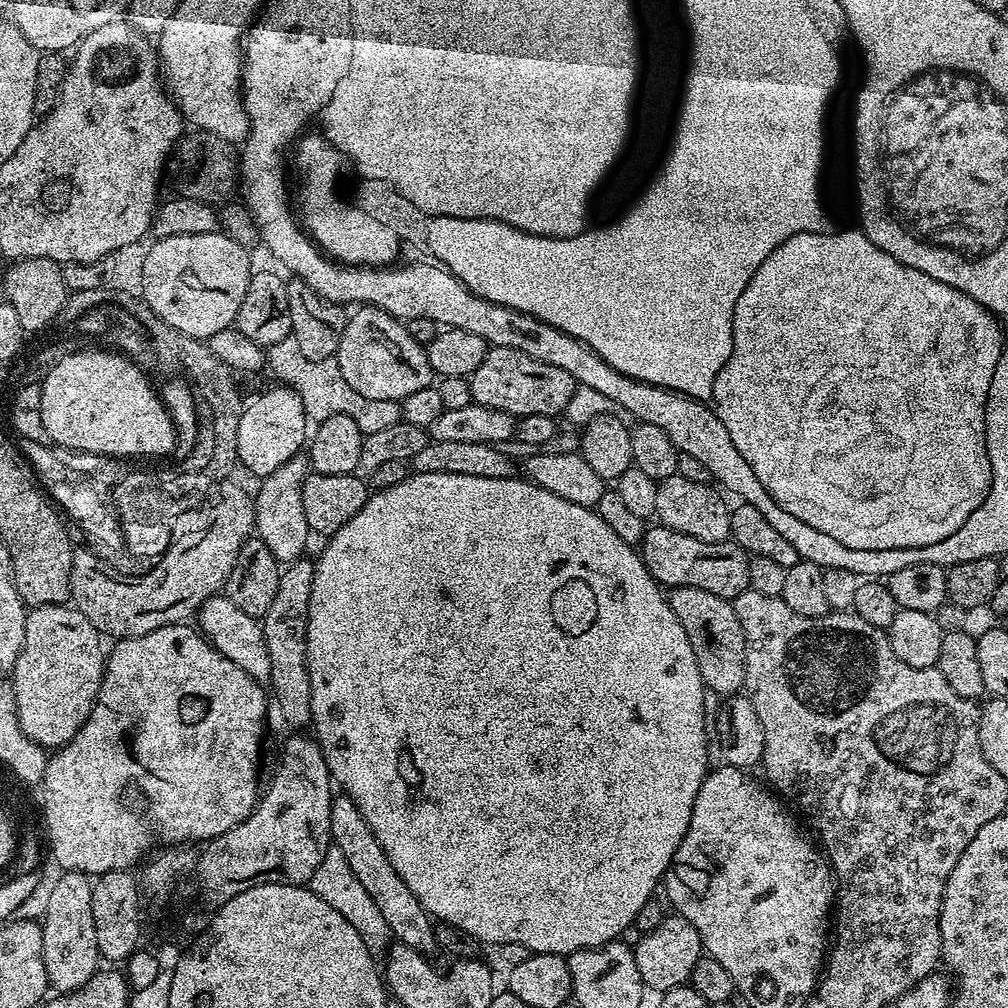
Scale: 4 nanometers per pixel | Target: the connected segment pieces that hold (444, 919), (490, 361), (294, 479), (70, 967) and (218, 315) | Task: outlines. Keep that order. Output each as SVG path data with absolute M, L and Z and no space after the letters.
M425 472L410 474L402 482L398 482L398 486L373 491L362 510L358 510L358 514L354 514L354 518L350 518L350 522L346 522L346 526L342 526L342 530L338 530L325 544L328 545L325 546L324 553L314 560L314 586L310 590L308 603L308 669L312 694L310 728L325 756L330 776L338 785L339 791L353 800L354 806L373 831L398 876L410 888L414 897L418 898L418 902L433 921L464 930L481 945L517 944L520 948L528 948L524 950L532 954L545 952L567 958L571 952L597 948L623 937L620 935L635 925L638 910L642 910L642 906L653 899L655 892L652 891L661 887L665 872L672 867L674 854L678 846L682 846L682 838L690 826L690 814L694 814L694 798L698 798L698 790L710 771L706 726L703 724L705 686L698 670L698 658L694 658L694 646L690 646L690 638L686 638L682 622L678 622L674 610L670 610L667 595L662 591L661 585L656 583L650 570L646 570L639 551L633 545L622 542L622 538L618 538L618 534L614 534L614 530L610 530L610 526L602 522L595 510L566 502L558 498L558 494L550 494L527 479L470 478L470 474Z
M506 346L489 347L482 366L472 372L470 383L472 403L506 410L506 414L517 418L530 414L559 417L577 388L576 379L566 370L550 366L550 362L538 362L538 358L530 358L530 354Z
M301 454L290 458L274 474L263 477L259 481L260 489L254 492L256 506L255 535L266 546L270 546L270 554L287 566L293 560L299 560L305 555L304 547L308 544L310 533L306 522L306 510L302 510L302 486L310 474L310 461L307 455Z
M65 872L53 884L46 900L43 930L43 962L49 985L57 993L73 992L96 974L100 955L93 918L93 881L83 872Z
M220 230L210 234L161 236L149 243L149 252L142 264L141 296L154 314L175 330L182 330L182 334L190 334L195 340L207 341L208 337L218 334L218 330L235 325L238 306L242 306L242 298L246 298L246 286L250 286L254 271L248 256L251 256L249 249L238 246L238 242Z

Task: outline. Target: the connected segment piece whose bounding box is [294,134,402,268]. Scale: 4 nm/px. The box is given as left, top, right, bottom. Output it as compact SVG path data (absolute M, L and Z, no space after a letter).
M301 135L294 148L296 172L300 175L298 212L308 235L316 241L321 252L345 266L383 268L395 265L396 255L402 250L402 243L393 236L392 231L386 229L386 226L369 219L366 212L353 211L348 200L340 200L340 192L332 192L338 157L332 151L330 141L325 135L308 135Z

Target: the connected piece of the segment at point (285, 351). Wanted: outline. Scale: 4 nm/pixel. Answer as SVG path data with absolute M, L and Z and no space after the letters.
M289 338L282 344L267 349L266 368L276 376L285 376L287 383L302 398L302 406L306 410L309 421L319 422L346 414L358 422L358 430L365 436L378 434L378 430L386 430L390 426L401 423L400 404L395 400L375 400L366 398L366 394L358 394L346 378L342 378L342 370L338 370L338 362L331 360L311 360L305 358L302 350L298 350L296 341Z

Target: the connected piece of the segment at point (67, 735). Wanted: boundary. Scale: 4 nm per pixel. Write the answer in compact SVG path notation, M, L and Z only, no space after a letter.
M38 606L25 615L24 641L16 663L10 669L10 679L18 698L18 722L22 730L46 750L55 750L70 742L70 738L78 734L94 706L106 663L106 648L100 645L100 640L101 632L75 606Z

